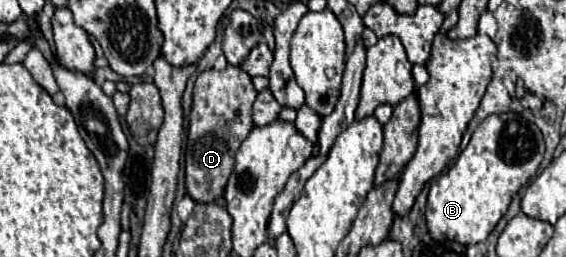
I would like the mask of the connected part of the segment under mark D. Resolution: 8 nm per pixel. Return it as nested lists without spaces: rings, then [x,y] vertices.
[[[236,65],[222,71],[210,69],[198,75],[190,111],[190,131],[186,143],[186,193],[196,203],[216,203],[234,169],[234,157],[242,141],[252,131],[252,103],[256,99],[252,77]]]

